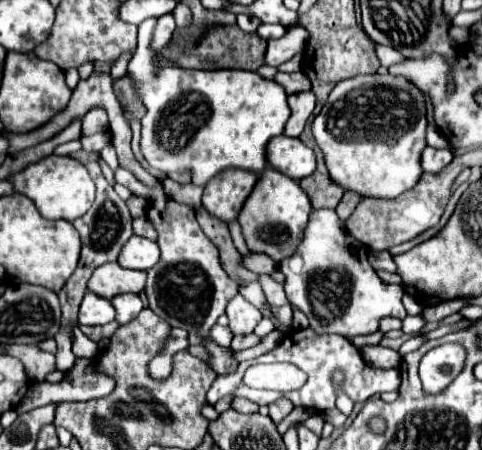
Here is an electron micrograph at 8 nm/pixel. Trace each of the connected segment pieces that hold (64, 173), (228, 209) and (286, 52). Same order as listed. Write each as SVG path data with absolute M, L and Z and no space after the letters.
M48 155L36 163L26 165L22 171L12 173L8 181L12 183L16 193L22 193L36 203L36 209L44 219L74 221L80 215L84 215L84 211L88 211L96 195L94 181L90 179L86 167L78 159L60 155Z
M228 169L212 177L202 195L202 205L222 221L236 219L244 199L252 193L258 175L244 169Z
M286 27L286 33L282 39L268 41L266 51L266 65L278 67L284 61L292 59L296 53L302 53L306 49L306 43L310 39L310 33L304 27Z

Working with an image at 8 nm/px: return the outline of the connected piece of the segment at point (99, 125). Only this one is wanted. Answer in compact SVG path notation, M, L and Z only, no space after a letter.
M102 107L90 109L90 111L84 115L82 135L94 135L94 133L106 131L106 129L108 129L108 117L106 117L106 111L104 111Z

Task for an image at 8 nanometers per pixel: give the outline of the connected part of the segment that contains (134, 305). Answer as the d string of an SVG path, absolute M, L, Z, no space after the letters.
M122 294L113 298L112 304L116 311L116 321L120 325L129 323L140 311L142 311L142 301L138 294Z

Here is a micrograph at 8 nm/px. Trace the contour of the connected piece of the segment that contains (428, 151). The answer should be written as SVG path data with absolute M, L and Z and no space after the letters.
M424 147L422 151L422 169L428 173L440 173L452 161L452 153L448 149Z

